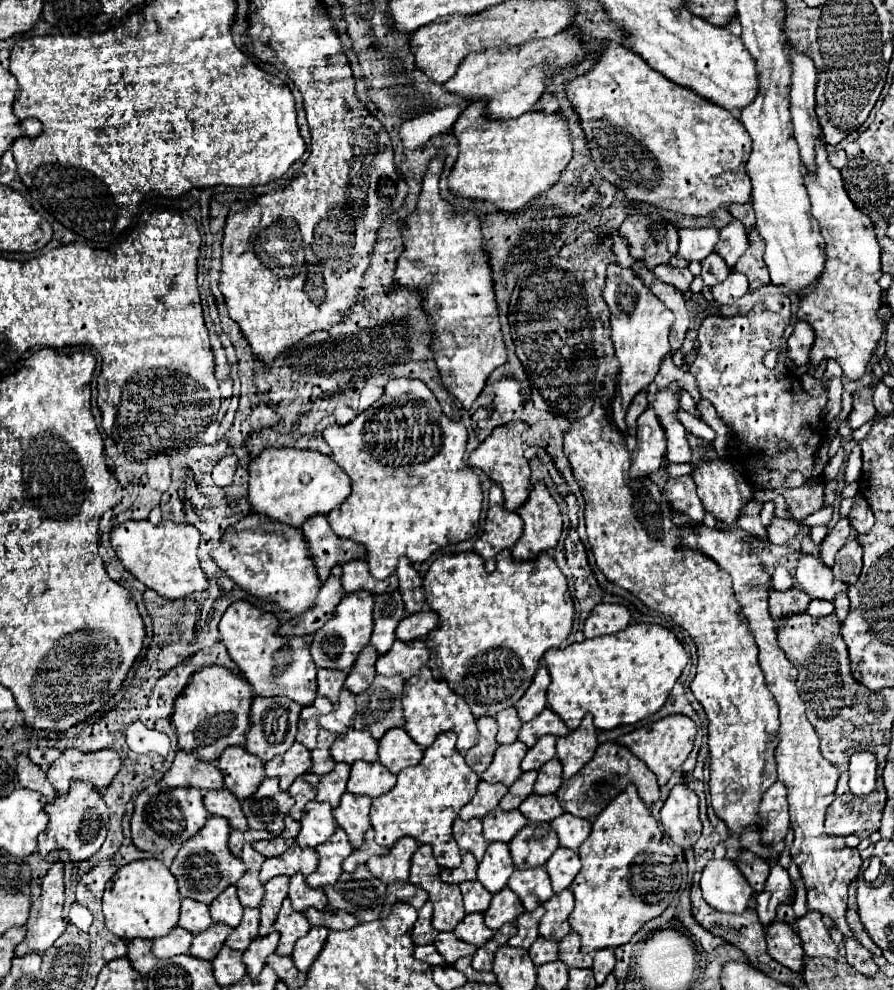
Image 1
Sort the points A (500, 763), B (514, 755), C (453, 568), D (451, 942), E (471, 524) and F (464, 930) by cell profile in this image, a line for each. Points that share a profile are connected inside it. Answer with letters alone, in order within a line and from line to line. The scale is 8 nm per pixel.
A B
C
D
E
F

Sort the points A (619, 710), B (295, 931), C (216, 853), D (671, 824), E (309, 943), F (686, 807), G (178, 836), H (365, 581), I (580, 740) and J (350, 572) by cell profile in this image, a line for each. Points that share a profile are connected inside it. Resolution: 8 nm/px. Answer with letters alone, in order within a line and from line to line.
A
B
C
D F
E
G
H J
I

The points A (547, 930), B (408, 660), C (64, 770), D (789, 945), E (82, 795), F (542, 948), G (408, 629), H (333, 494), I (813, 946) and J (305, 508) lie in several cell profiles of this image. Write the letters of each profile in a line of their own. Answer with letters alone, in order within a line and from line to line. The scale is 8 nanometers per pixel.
A
B
C
D
E
F
G
H J
I

